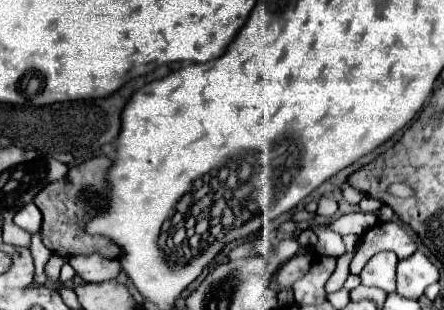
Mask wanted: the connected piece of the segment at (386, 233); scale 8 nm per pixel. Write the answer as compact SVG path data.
M377 223L359 241L355 257L351 259L351 275L359 275L365 263L379 251L393 251L405 259L417 251L417 243L397 223Z

